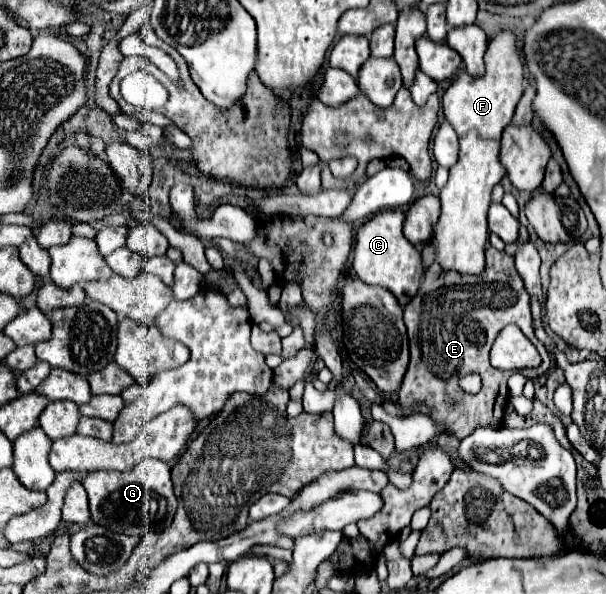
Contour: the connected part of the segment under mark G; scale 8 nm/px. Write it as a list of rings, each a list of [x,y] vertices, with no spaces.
[[[144,459],[132,471],[92,471],[82,479],[82,485],[90,499],[92,521],[118,533],[148,535],[162,531],[176,513],[170,467],[158,459]]]

